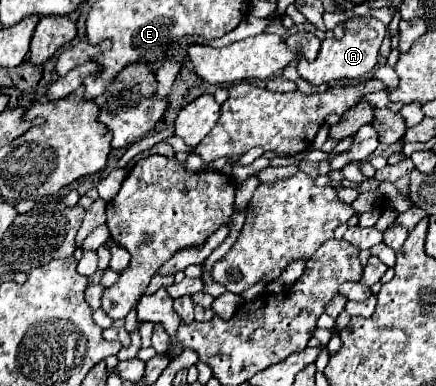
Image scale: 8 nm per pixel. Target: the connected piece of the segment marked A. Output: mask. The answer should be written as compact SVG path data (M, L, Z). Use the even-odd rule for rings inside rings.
M351 17L345 23L345 35L341 39L335 39L335 37L323 39L319 55L315 61L307 61L307 59L299 61L299 65L297 65L299 75L313 85L331 83L337 79L361 79L361 77L365 77L377 65L379 45L383 41L385 29L387 27L375 17Z

